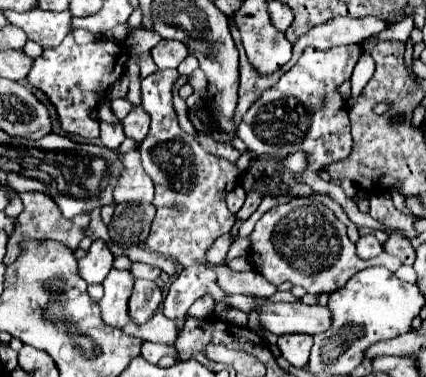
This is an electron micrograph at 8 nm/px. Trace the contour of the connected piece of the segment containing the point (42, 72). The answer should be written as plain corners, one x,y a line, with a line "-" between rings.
68,33
68,39
64,39
64,43
60,43
56,49
46,49
40,57
34,59
28,81
32,87
40,89
56,107
58,121
66,133
88,138
97,138
100,135
104,147
118,149
120,143
126,139
122,123
112,125
112,131
102,131
100,122
92,119
90,113
104,99
104,93
110,89
110,85
122,77
126,61
128,51
114,41
98,39
88,45
76,45
72,33

